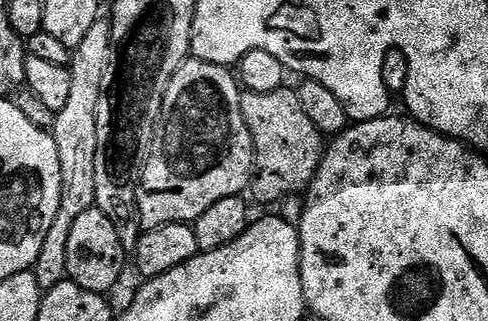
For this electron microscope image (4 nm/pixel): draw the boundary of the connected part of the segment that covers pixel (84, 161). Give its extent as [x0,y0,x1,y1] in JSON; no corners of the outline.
[31,17,111,292]

